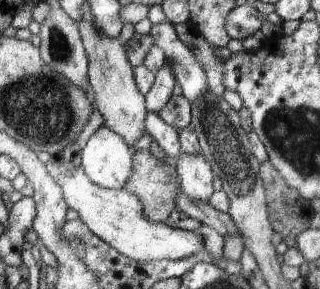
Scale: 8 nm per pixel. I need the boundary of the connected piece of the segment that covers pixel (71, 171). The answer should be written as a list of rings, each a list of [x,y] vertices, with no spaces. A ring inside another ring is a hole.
[[[72,142],[46,163],[48,173],[62,188],[64,199],[70,209],[78,212],[79,218],[96,237],[105,241],[123,256],[133,260],[181,260],[200,253],[204,238],[198,231],[173,228],[164,222],[152,222],[144,213],[140,199],[126,189],[111,190],[92,183],[81,164],[81,148]]]

